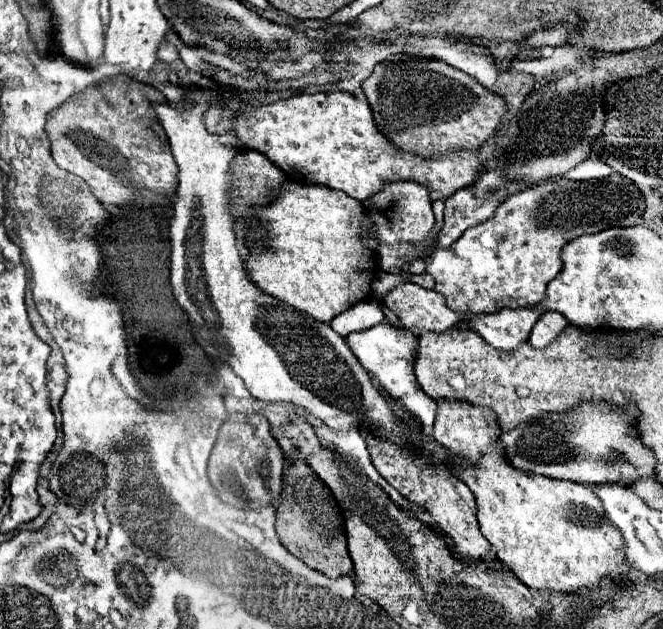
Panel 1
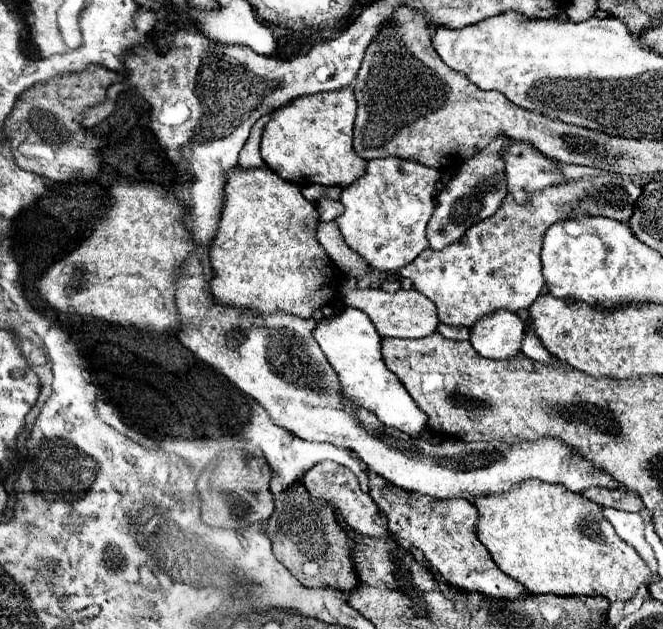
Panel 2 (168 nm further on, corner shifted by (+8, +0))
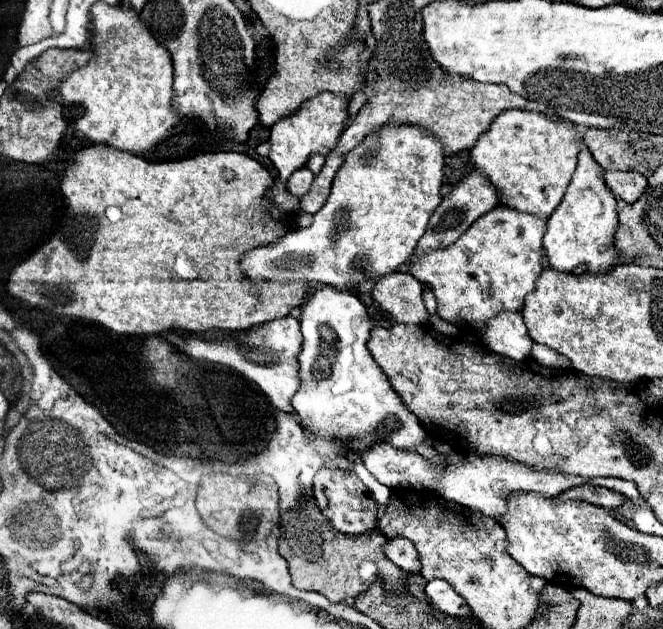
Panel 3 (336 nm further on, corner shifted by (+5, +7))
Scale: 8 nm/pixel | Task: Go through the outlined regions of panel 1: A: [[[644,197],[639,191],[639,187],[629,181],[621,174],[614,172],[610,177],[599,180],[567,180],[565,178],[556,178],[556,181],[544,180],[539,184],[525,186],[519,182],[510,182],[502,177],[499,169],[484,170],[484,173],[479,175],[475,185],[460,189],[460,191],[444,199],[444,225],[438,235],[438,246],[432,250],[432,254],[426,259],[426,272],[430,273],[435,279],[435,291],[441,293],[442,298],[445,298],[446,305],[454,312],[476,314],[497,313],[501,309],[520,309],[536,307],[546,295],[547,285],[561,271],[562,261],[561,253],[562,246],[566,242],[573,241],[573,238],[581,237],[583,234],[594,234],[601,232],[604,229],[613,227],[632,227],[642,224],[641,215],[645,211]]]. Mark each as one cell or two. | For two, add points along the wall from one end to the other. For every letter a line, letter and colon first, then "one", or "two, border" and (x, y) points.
A: two, border (525, 187), (503, 200), (488, 218), (470, 226), (448, 247), (437, 247)

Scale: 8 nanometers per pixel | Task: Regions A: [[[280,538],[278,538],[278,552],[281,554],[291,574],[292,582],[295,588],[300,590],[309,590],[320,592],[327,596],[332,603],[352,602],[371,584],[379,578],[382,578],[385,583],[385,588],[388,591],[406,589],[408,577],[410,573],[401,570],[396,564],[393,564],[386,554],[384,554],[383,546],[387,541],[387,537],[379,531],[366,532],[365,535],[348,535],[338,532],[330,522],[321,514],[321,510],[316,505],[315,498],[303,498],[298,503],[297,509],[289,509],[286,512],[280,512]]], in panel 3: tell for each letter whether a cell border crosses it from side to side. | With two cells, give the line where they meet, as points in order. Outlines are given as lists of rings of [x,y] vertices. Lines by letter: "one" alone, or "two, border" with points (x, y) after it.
A: one

